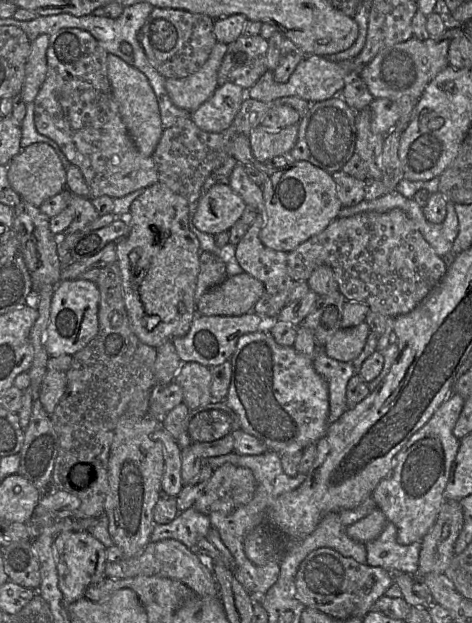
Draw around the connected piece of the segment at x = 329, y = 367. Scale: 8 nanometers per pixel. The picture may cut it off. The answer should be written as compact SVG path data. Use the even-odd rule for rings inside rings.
M324 347L313 360L313 366L328 385L329 424L336 421L347 409L347 384L357 372L351 362L341 362L327 356Z

